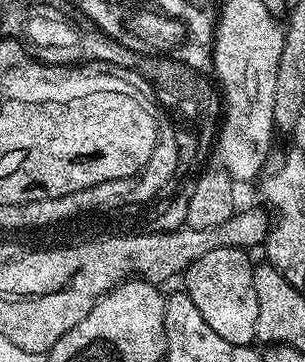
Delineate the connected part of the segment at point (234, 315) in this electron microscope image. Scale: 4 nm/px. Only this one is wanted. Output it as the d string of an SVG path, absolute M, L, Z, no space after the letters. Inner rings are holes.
M216 247L208 255L200 255L185 271L184 292L196 303L196 311L204 315L204 323L216 331L228 343L254 345L256 341L256 287L254 286L255 262L250 262L251 254L236 247Z

